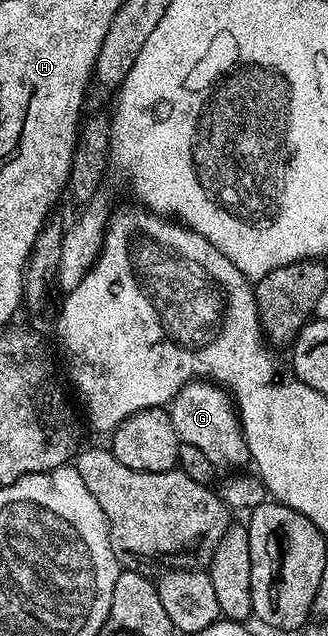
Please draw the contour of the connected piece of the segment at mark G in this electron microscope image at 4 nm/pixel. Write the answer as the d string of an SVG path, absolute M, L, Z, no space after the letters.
M194 380L179 390L167 411L177 431L178 441L203 450L215 466L237 470L250 463L245 435L241 433L241 417L224 388L204 380Z

